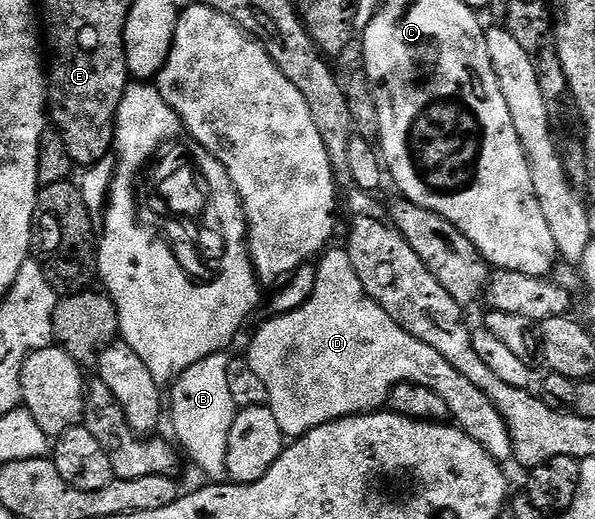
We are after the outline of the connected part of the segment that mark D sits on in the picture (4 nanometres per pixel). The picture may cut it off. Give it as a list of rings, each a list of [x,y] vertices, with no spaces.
[[[331,246],[322,253],[315,270],[313,294],[297,310],[272,315],[255,332],[251,345],[247,348],[245,359],[247,365],[261,378],[267,391],[266,407],[273,410],[273,418],[277,418],[277,426],[285,435],[300,437],[317,426],[325,426],[334,420],[346,416],[366,416],[369,412],[378,412],[384,407],[393,390],[393,386],[413,382],[421,386],[429,386],[441,398],[445,398],[445,406],[451,411],[450,419],[462,428],[473,442],[483,447],[494,460],[507,462],[512,459],[511,435],[501,418],[501,414],[493,406],[469,378],[457,374],[437,350],[425,346],[413,334],[401,330],[369,294],[361,286],[361,278],[357,278],[357,270],[353,270],[353,262],[349,262],[349,254],[342,247]]]

